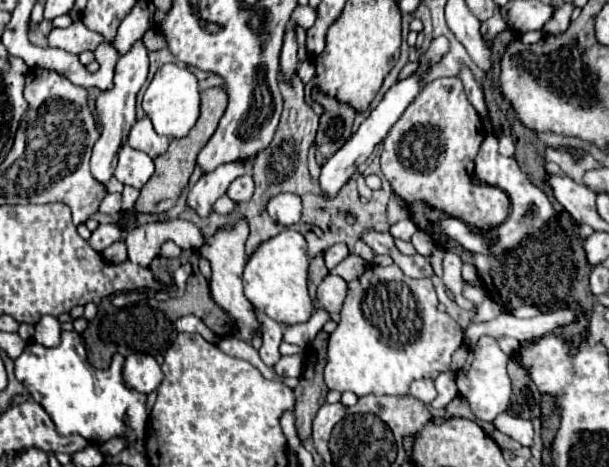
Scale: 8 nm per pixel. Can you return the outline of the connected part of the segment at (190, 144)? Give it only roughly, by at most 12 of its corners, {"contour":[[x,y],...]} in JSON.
{"contour":[[226,92],[200,96],[200,118],[186,138],[154,160],[156,172],[134,210],[174,208],[224,114]]}

